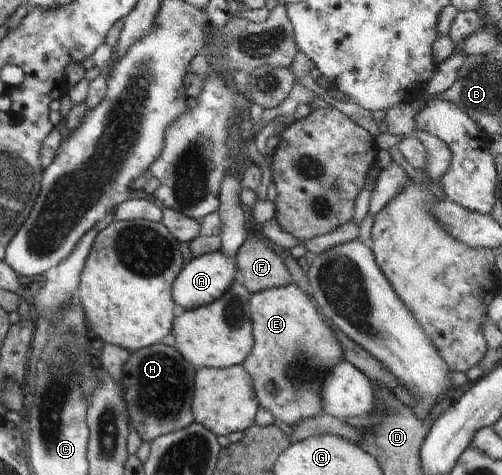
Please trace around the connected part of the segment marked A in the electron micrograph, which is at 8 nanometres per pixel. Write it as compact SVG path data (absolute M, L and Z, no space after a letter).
M220 251L193 257L188 264L184 264L172 284L172 300L181 312L206 306L221 298L234 278L238 278L237 262L234 258L224 256Z

